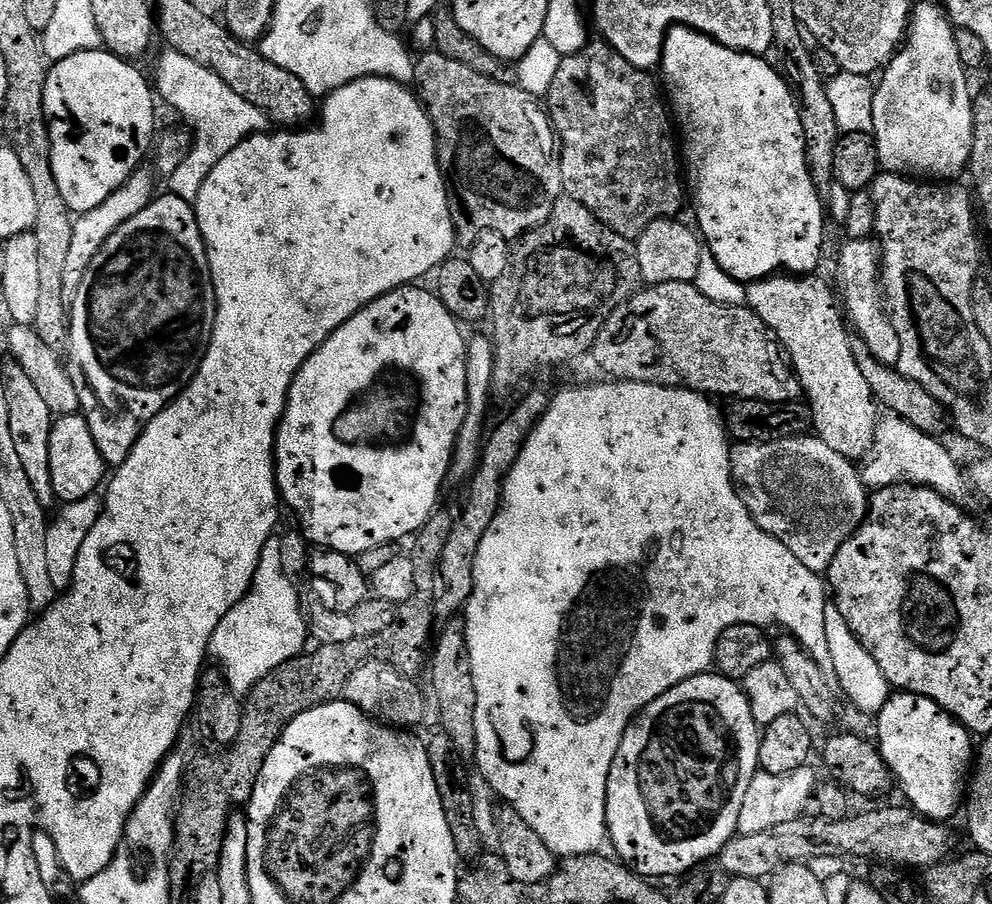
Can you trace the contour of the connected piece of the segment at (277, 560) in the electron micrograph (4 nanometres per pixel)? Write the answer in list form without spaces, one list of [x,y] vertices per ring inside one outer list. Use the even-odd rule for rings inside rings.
[[[273,538],[266,542],[266,546],[262,546],[258,570],[254,574],[250,590],[240,599],[238,606],[234,606],[234,610],[230,610],[230,614],[226,614],[222,622],[218,622],[218,630],[214,630],[210,645],[211,659],[222,669],[233,691],[247,694],[258,682],[262,682],[262,678],[266,678],[266,674],[282,666],[282,662],[301,655],[305,651],[304,643],[309,643],[309,640],[308,621],[302,611],[301,593],[296,593],[296,588],[284,569],[284,544],[279,538]]]

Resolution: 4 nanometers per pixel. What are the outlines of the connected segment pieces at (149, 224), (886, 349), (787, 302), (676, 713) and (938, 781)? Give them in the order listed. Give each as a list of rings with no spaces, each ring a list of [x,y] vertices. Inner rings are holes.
[[[171,194],[157,195],[156,199],[142,210],[142,214],[136,214],[114,234],[98,250],[94,262],[90,262],[90,270],[86,270],[86,278],[82,278],[82,286],[78,286],[76,296],[70,302],[70,327],[68,329],[68,347],[66,349],[66,367],[68,373],[76,381],[78,398],[82,414],[88,420],[90,430],[94,434],[94,442],[98,442],[98,450],[102,454],[105,465],[118,466],[130,458],[130,450],[138,442],[138,438],[144,433],[144,427],[153,420],[169,402],[175,400],[181,392],[187,388],[188,383],[198,374],[198,370],[204,361],[206,350],[212,341],[214,334],[214,322],[216,321],[216,291],[212,281],[212,271],[208,261],[208,248],[200,233],[200,227],[196,221],[196,210],[193,204]]]
[[[848,238],[844,242],[840,248],[840,261],[836,264],[837,281],[835,280],[839,295],[842,297],[843,311],[855,335],[866,342],[875,360],[895,366],[902,354],[902,342],[898,342],[898,334],[894,332],[891,315],[882,303],[882,253],[877,241],[872,238],[863,240]]]
[[[777,274],[766,280],[751,281],[747,285],[746,304],[780,339],[781,349],[787,352],[796,369],[796,376],[804,385],[806,403],[812,409],[815,435],[826,442],[830,450],[859,462],[872,449],[878,401],[862,370],[858,370],[858,362],[854,362],[853,337],[837,293],[831,283],[828,285],[818,277],[816,274]]]
[[[701,674],[691,676],[686,682],[674,686],[662,698],[650,702],[641,710],[639,716],[632,721],[626,730],[622,742],[618,746],[618,754],[614,754],[614,766],[610,766],[608,779],[608,793],[606,794],[606,822],[608,823],[607,839],[616,847],[615,855],[638,876],[656,878],[652,876],[676,876],[685,874],[701,867],[711,858],[719,857],[720,852],[737,835],[738,814],[742,810],[742,801],[746,798],[746,790],[750,782],[756,777],[760,767],[761,729],[758,727],[754,714],[750,710],[748,695],[737,681],[728,680],[719,674]]]
[[[897,691],[889,695],[888,701],[882,706],[875,720],[877,736],[875,739],[878,741],[880,753],[886,766],[892,772],[898,788],[900,784],[905,798],[909,800],[905,801],[927,820],[951,821],[951,816],[959,808],[961,811],[962,801],[966,796],[966,777],[969,775],[970,765],[974,760],[973,737],[968,729],[958,723],[945,708],[938,706],[938,702],[925,696],[915,696],[913,692]]]

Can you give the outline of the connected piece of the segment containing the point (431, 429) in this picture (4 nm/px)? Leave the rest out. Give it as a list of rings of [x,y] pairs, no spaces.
[[[405,286],[387,292],[374,302],[370,302],[358,314],[354,314],[298,370],[294,382],[288,391],[288,404],[284,407],[284,417],[276,429],[276,487],[280,490],[280,499],[294,515],[300,519],[304,532],[308,535],[309,545],[317,548],[329,548],[345,552],[356,558],[361,552],[372,547],[382,546],[392,541],[403,541],[403,536],[419,532],[432,513],[437,511],[436,499],[440,496],[440,487],[450,476],[452,452],[456,448],[456,435],[462,430],[466,418],[466,354],[468,340],[462,329],[461,321],[446,310],[435,291],[420,286]]]

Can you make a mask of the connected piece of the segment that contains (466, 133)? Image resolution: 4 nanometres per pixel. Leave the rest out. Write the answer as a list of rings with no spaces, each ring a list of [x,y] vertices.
[[[435,50],[423,53],[416,60],[416,79],[414,84],[418,89],[420,102],[428,111],[428,116],[431,118],[432,125],[436,131],[436,157],[440,163],[440,171],[444,174],[451,195],[455,199],[457,196],[460,199],[461,206],[468,211],[468,220],[476,227],[475,231],[477,233],[493,232],[494,234],[502,234],[512,242],[523,236],[525,232],[531,232],[533,228],[538,228],[540,225],[545,224],[550,218],[554,206],[565,195],[558,155],[558,137],[552,127],[545,105],[537,97],[531,96],[526,90],[517,87],[516,84],[499,84],[490,78],[482,78],[482,74],[478,74],[478,70],[470,70],[470,66],[462,66],[462,62],[454,62],[454,58],[446,58],[446,54]]]

